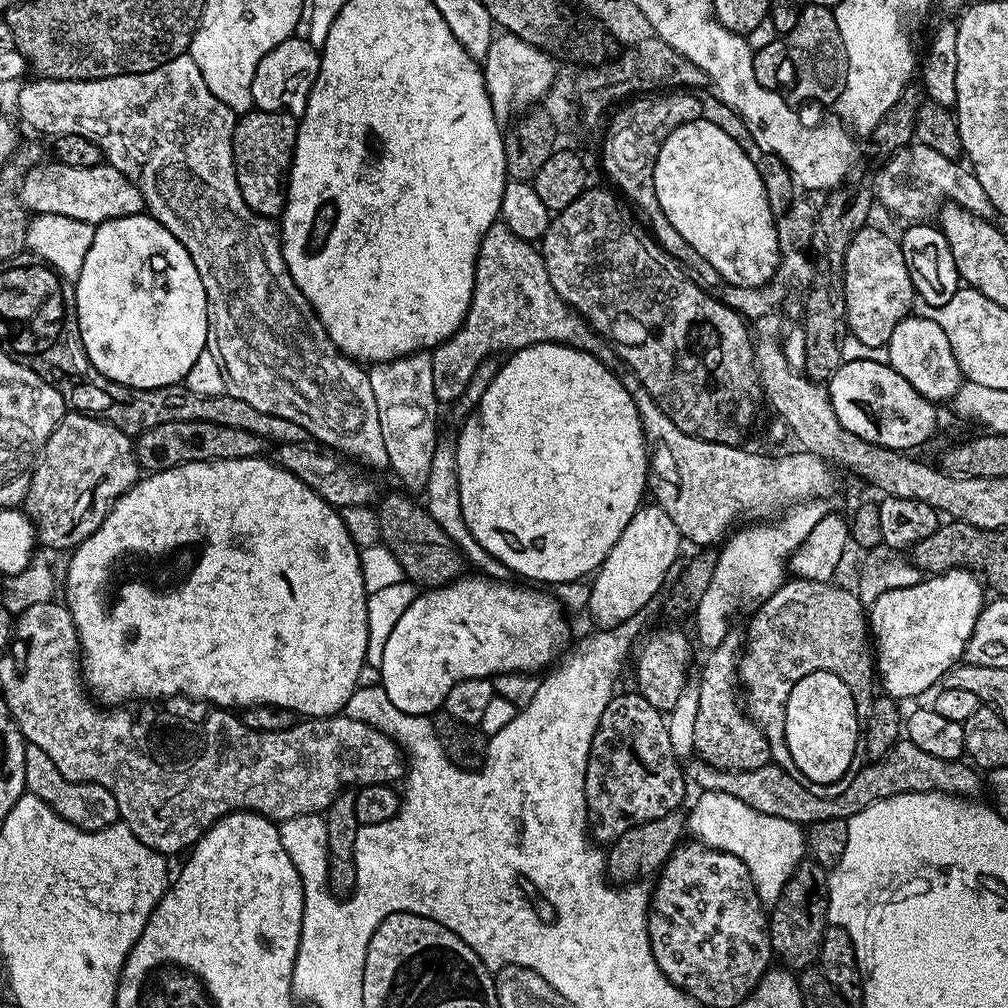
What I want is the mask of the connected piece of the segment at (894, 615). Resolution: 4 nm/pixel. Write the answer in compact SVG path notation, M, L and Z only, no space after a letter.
M952 568L948 572L942 572L939 574L929 575L927 578L922 578L914 586L906 586L905 588L897 588L895 586L891 588L885 588L879 594L873 604L867 609L866 615L868 623L870 625L870 636L874 641L874 668L878 673L878 680L884 683L883 691L887 695L891 696L893 700L897 702L904 702L907 696L920 696L927 688L935 689L937 685L943 681L945 674L947 674L951 668L956 667L957 664L961 663L964 655L964 647L966 642L970 642L970 634L974 634L974 622L978 622L978 614L984 608L986 603L985 585L982 583L981 577L977 573L967 568Z

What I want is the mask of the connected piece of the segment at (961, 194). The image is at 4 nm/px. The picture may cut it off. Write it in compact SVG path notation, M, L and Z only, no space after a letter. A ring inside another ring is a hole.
M913 142L887 157L884 168L875 173L875 191L879 207L889 208L904 222L924 222L935 217L946 202L968 208L976 216L993 215L994 209L982 182L978 182L971 167L930 150L930 146Z

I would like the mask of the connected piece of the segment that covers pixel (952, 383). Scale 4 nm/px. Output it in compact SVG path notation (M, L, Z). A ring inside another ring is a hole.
M915 314L905 316L902 322L898 322L898 326L894 326L894 334L890 334L886 345L887 352L887 363L891 364L898 374L902 374L902 378L906 378L906 382L910 382L914 390L918 390L918 394L922 394L927 400L948 402L959 390L962 373L954 358L954 350L950 350L950 338L946 338L938 322Z

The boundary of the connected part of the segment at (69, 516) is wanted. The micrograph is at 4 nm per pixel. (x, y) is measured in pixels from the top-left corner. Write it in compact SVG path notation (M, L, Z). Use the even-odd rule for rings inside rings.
M72 410L53 428L32 472L22 508L32 519L43 547L74 550L102 526L114 502L129 492L141 476L133 437L103 418Z

